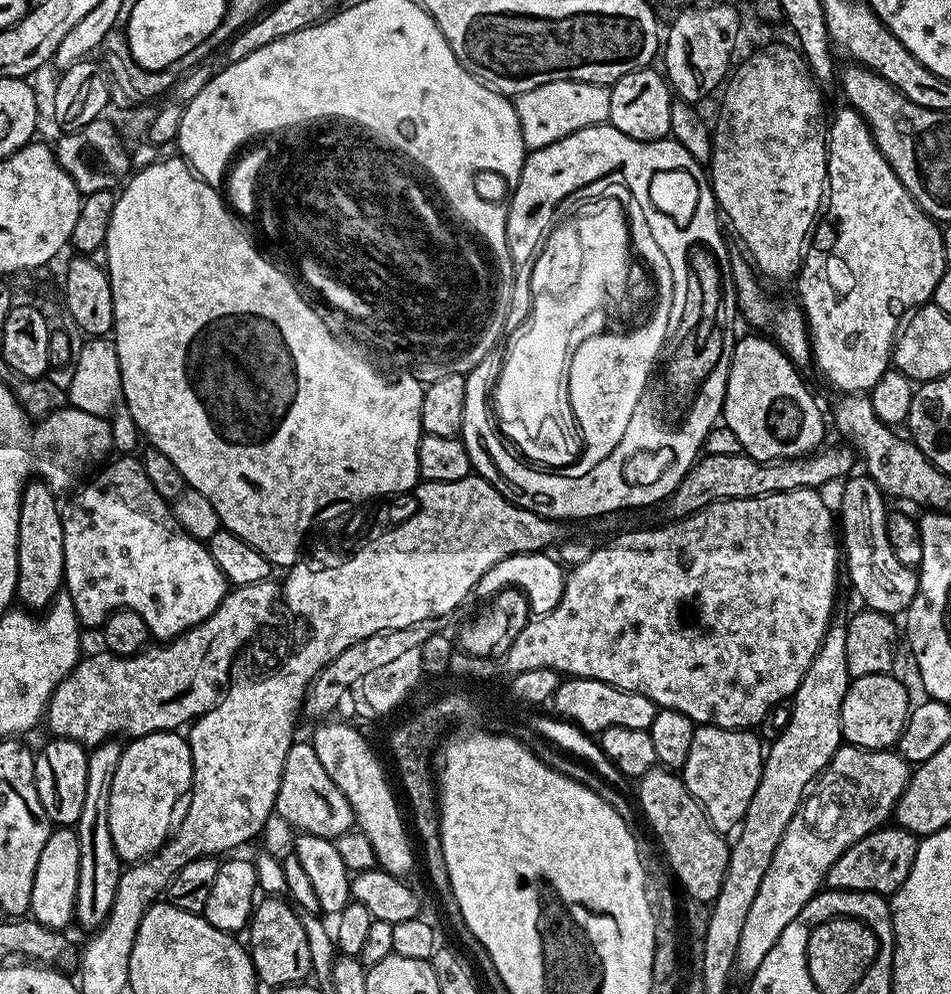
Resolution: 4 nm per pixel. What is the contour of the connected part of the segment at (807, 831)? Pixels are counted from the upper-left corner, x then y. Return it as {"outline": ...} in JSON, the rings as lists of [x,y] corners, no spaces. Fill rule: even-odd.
{"outline":[[[842,744],[833,754],[786,826],[746,916],[736,955],[738,972],[744,978],[756,973],[782,931],[798,916],[806,902],[821,891],[830,866],[851,844],[885,825],[885,819],[893,815],[910,776],[908,761],[894,750]]]}

